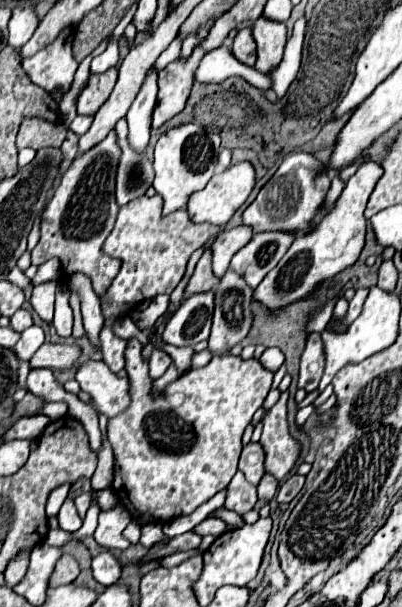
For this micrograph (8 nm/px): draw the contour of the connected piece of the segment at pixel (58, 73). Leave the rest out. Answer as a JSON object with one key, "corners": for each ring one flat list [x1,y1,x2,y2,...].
{"corners":[[63,28,51,44,23,60,23,68,33,84,47,92,61,90,61,94,65,94,71,90,73,74,77,70,77,62,71,56,73,34,75,28]]}

